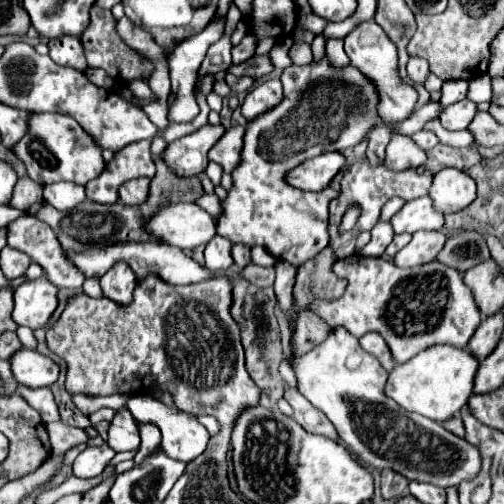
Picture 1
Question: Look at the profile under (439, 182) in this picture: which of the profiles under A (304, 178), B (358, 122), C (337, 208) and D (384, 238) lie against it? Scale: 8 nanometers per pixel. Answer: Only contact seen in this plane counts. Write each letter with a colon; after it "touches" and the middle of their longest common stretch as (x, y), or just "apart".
A: apart
B: apart
C: touches (431, 183)
D: apart

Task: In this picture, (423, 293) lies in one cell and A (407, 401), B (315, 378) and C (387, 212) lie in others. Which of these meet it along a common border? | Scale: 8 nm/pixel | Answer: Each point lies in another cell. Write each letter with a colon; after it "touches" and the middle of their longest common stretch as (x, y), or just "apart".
A: touches (430, 347)
B: touches (346, 330)
C: apart

